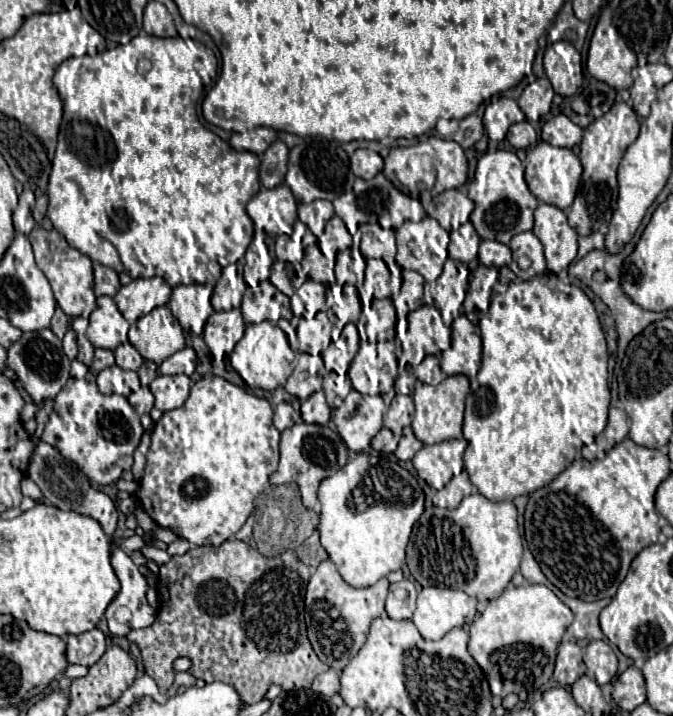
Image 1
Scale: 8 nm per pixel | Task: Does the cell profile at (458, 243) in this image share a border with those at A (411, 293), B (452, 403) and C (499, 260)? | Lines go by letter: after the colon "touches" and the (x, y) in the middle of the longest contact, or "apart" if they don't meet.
A: apart
B: apart
C: touches (477, 248)

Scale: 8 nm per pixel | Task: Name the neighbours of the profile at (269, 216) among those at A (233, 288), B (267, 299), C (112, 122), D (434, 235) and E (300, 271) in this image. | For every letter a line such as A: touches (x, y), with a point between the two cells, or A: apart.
A: apart
B: apart
C: touches (246, 209)
D: apart
E: apart

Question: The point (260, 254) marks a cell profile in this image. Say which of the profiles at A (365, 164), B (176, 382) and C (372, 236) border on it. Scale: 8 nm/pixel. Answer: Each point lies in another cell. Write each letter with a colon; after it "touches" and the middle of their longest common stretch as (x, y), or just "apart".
A: apart
B: apart
C: apart

